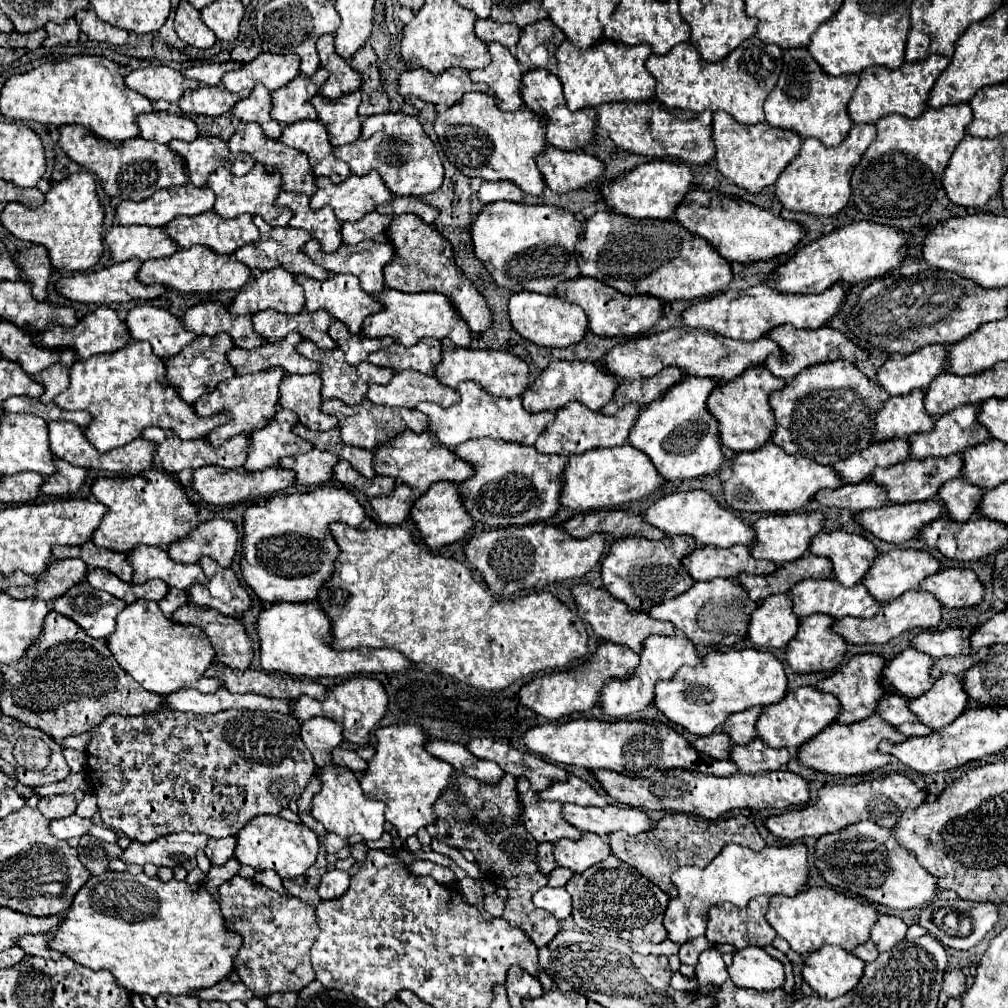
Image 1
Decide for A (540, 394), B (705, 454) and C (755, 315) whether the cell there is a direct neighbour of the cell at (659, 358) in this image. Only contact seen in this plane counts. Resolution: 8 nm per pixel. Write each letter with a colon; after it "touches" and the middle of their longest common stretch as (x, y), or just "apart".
A: touches (609, 371)
B: touches (703, 376)
C: touches (723, 335)

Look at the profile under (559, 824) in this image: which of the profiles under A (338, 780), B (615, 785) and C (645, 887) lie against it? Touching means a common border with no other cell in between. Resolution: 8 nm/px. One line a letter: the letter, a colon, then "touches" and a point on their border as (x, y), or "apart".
A: apart
B: apart
C: apart

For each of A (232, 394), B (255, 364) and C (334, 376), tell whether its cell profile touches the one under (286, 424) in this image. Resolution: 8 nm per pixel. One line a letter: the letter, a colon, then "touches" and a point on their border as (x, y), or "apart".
A: touches (267, 421)
B: apart
C: apart

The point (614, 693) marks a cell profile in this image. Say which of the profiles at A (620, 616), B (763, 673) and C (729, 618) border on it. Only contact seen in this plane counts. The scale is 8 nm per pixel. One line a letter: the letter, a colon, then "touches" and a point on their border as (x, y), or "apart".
A: touches (655, 634)
B: touches (674, 675)
C: touches (687, 638)

